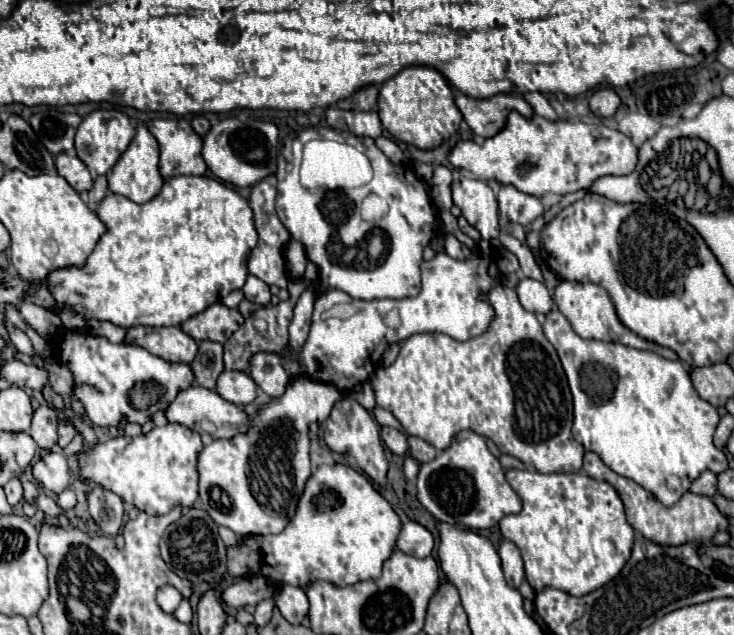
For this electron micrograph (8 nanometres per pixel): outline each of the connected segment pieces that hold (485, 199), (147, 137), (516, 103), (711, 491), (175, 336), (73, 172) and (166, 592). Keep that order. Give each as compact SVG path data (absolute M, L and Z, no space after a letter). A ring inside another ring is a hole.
M456 174L452 180L452 200L462 210L468 224L482 234L482 238L498 238L498 204L488 184L478 178Z
M138 126L138 132L136 132L134 140L130 142L126 152L120 156L120 160L116 162L116 166L108 174L108 188L114 194L122 194L122 196L130 198L136 204L144 204L144 202L152 200L160 192L160 188L164 184L158 162L160 162L160 152L158 152L156 138L148 132L146 126Z
M458 94L456 106L460 108L468 126L482 138L494 136L498 132L500 110L518 110L522 116L534 114L530 104L518 94L496 94L490 98L470 98L466 94Z
M710 470L702 472L690 486L690 492L700 494L700 496L708 496L708 498L712 498L716 494L716 490L718 490L718 476Z
M134 326L134 328L128 328L124 342L138 344L150 354L160 356L168 362L190 364L198 354L198 342L186 332L182 332L180 326L168 326L168 328Z
M60 152L56 156L56 168L58 168L58 174L62 178L66 178L66 182L76 192L84 192L84 190L90 190L92 188L90 172L88 172L86 164L78 156L70 156L66 152Z
M166 584L166 586L158 588L156 600L158 600L158 604L160 604L160 608L162 608L164 612L174 612L174 610L178 608L180 600L182 600L182 594L180 594L174 586Z

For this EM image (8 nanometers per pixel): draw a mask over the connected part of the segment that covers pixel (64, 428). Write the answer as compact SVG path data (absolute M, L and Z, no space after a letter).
M60 418L60 424L58 424L58 446L60 448L66 448L68 442L78 434L78 430L72 426L72 424L66 424L62 418Z

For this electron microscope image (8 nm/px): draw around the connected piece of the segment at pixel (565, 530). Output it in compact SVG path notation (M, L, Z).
M508 470L506 472L508 484L516 490L516 494L522 498L522 512L510 514L500 520L502 536L510 542L514 542L522 554L526 580L530 586L538 592L544 586L552 586L558 590L564 590L572 596L584 596L600 586L604 586L608 580L612 580L622 566L626 564L632 542L634 542L634 530L626 522L624 504L608 482L594 480L586 474L540 474L536 470Z

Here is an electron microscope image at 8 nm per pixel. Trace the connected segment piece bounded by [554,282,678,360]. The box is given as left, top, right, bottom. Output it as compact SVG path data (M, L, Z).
M560 282L556 286L556 306L560 312L564 312L564 316L568 318L568 322L572 324L574 332L582 338L594 338L594 340L604 340L604 342L620 342L624 346L630 346L630 348L640 348L640 350L652 350L668 360L678 360L678 354L666 346L660 346L656 342L648 342L644 338L640 338L638 334L634 334L630 328L626 328L618 314L616 314L616 308L608 296L608 292L600 286L600 284L594 284L594 282Z

